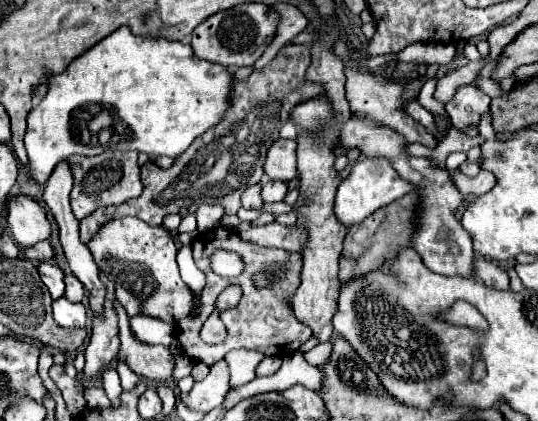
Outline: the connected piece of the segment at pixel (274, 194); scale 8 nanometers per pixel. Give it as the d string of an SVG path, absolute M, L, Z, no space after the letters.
M267 181L263 185L263 201L265 203L277 203L277 201L283 201L285 195L287 195L287 183L283 181Z

